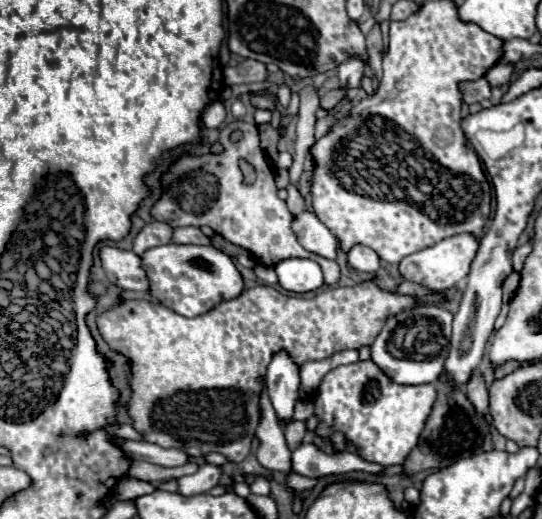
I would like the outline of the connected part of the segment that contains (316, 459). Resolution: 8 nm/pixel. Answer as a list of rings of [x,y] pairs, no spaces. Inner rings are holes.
[[[301,443],[297,449],[291,451],[291,471],[305,475],[305,477],[327,477],[331,471],[341,471],[345,473],[369,473],[369,475],[379,475],[385,467],[377,463],[369,463],[361,459],[359,455],[345,455],[345,453],[323,453],[317,445],[313,443]]]

